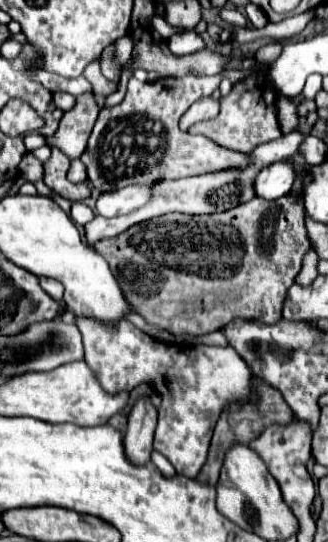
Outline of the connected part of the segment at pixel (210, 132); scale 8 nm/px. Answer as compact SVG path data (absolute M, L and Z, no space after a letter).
M263 72L249 76L247 84L245 82L235 84L231 94L221 98L221 112L215 118L193 124L189 132L209 136L217 144L223 144L237 152L253 152L259 144L277 140L283 132L279 128L275 112L275 88L271 86L271 82L265 78Z

